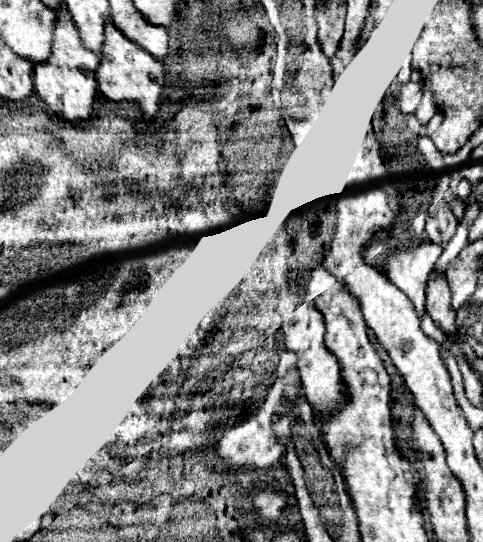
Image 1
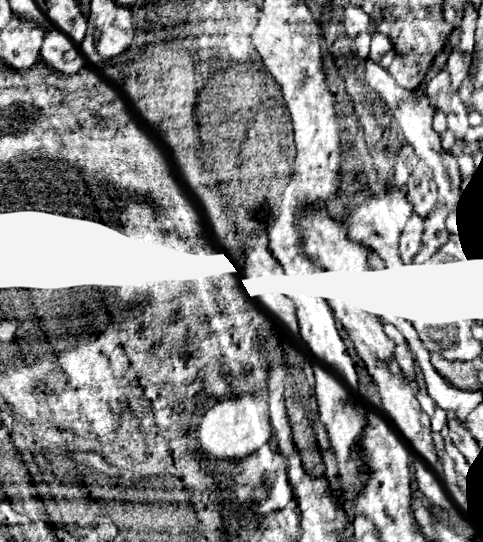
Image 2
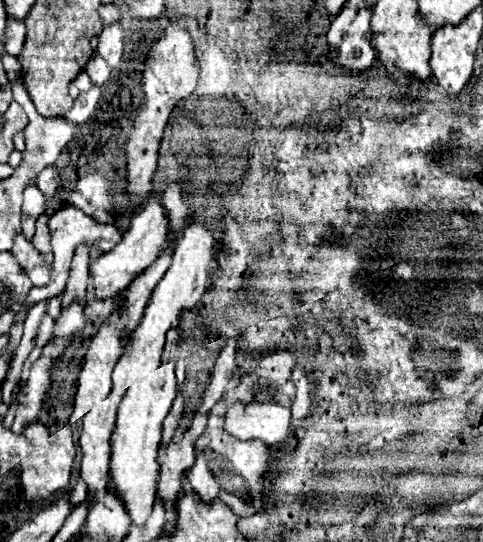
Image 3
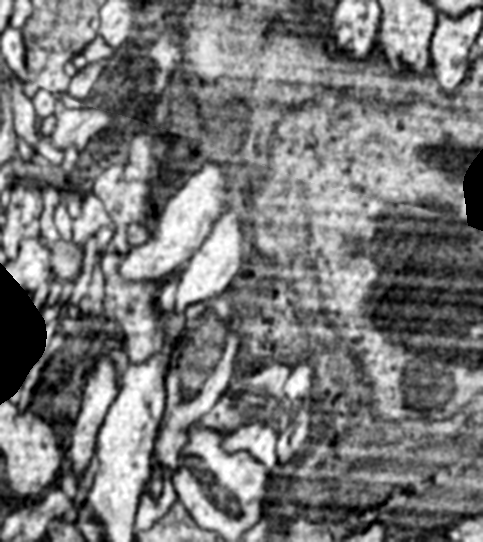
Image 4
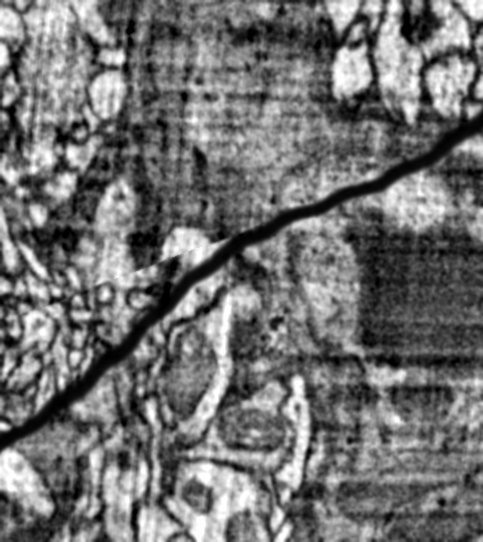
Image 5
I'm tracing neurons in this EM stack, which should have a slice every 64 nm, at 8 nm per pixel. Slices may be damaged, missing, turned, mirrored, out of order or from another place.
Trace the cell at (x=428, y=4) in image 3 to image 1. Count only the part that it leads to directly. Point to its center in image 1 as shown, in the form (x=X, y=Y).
(x=22, y=21)

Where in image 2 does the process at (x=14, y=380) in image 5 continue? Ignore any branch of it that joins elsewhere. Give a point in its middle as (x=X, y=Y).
(x=469, y=376)

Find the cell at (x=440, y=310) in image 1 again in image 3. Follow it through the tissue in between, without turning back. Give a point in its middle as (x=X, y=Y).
(x=42, y=240)

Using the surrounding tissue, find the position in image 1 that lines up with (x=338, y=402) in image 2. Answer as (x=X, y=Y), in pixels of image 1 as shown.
(x=338, y=426)

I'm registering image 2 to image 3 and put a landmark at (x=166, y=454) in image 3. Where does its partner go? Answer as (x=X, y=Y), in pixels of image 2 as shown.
(x=319, y=466)

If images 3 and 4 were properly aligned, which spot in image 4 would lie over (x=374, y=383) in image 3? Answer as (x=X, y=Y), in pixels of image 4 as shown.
(x=365, y=407)

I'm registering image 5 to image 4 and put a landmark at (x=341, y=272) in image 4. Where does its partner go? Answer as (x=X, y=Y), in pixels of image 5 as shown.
(x=322, y=292)

